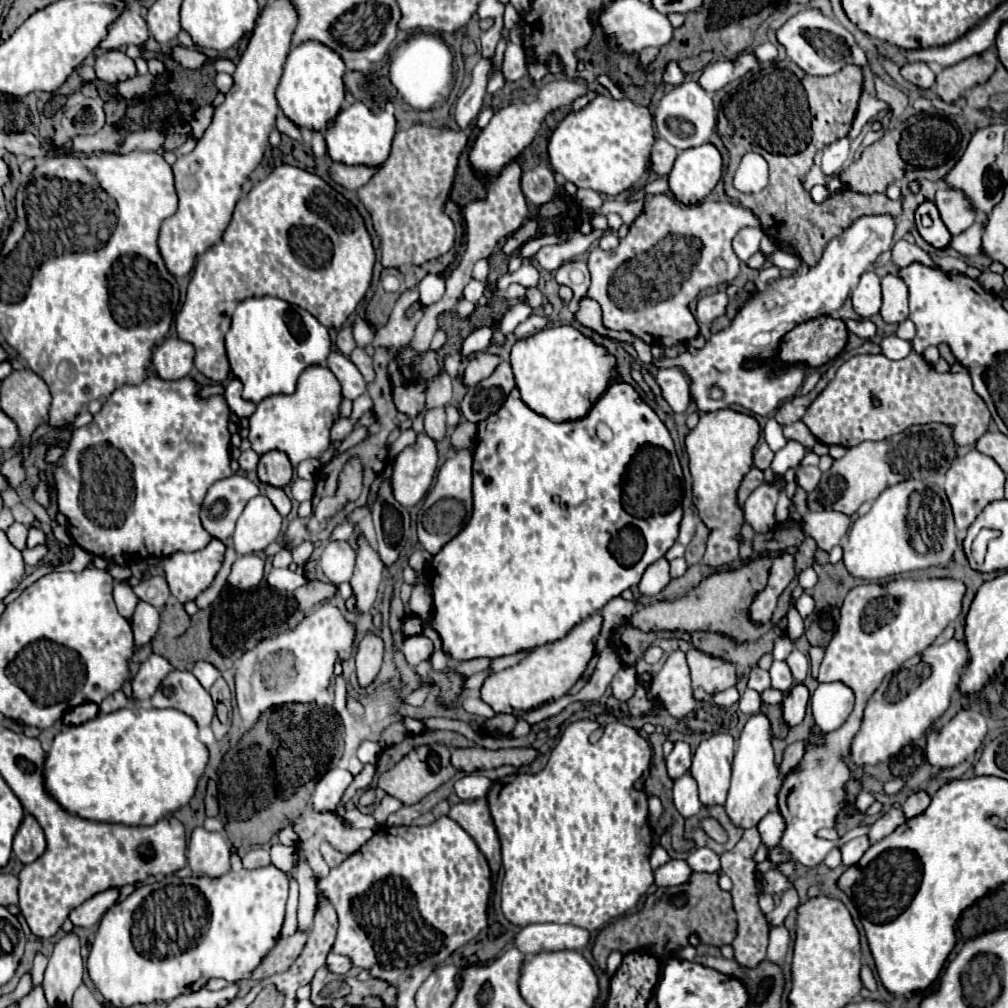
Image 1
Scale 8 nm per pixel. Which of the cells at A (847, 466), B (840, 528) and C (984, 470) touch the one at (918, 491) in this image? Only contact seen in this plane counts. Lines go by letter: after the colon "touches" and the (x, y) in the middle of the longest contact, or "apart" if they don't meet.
A: touches (900, 482)
B: touches (847, 532)
C: touches (950, 507)

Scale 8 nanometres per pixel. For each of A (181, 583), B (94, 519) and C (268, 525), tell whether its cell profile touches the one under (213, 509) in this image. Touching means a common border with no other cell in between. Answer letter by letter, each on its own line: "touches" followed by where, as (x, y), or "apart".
A: touches (219, 540)
B: touches (203, 501)
C: touches (241, 513)

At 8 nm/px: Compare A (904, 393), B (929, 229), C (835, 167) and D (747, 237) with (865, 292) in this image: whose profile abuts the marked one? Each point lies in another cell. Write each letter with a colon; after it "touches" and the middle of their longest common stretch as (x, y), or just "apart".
A: apart
B: apart
C: apart
D: apart

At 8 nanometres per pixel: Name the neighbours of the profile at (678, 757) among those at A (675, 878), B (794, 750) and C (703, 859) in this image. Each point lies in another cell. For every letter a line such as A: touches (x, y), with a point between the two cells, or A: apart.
A: apart
B: apart
C: apart

